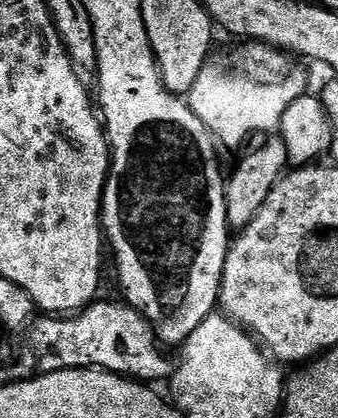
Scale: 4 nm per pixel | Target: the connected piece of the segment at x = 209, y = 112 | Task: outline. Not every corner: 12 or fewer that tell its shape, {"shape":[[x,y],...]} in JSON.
{"shape":[[207,70],[188,103],[223,145],[277,129],[305,92]]}

